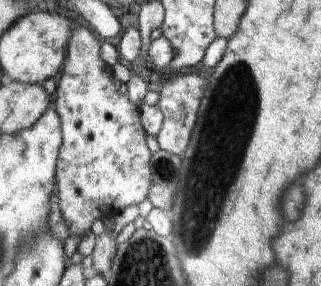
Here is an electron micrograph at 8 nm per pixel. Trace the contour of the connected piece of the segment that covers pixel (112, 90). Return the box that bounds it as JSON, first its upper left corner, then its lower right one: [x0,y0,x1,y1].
[54,24,152,239]

